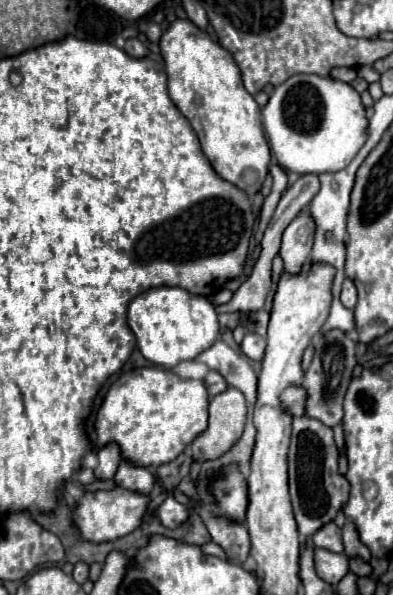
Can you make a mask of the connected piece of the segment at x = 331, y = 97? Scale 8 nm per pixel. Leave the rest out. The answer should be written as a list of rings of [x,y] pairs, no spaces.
[[[293,75],[281,83],[263,109],[263,127],[279,165],[299,175],[343,169],[367,137],[367,117],[359,93],[343,81],[319,75]]]

